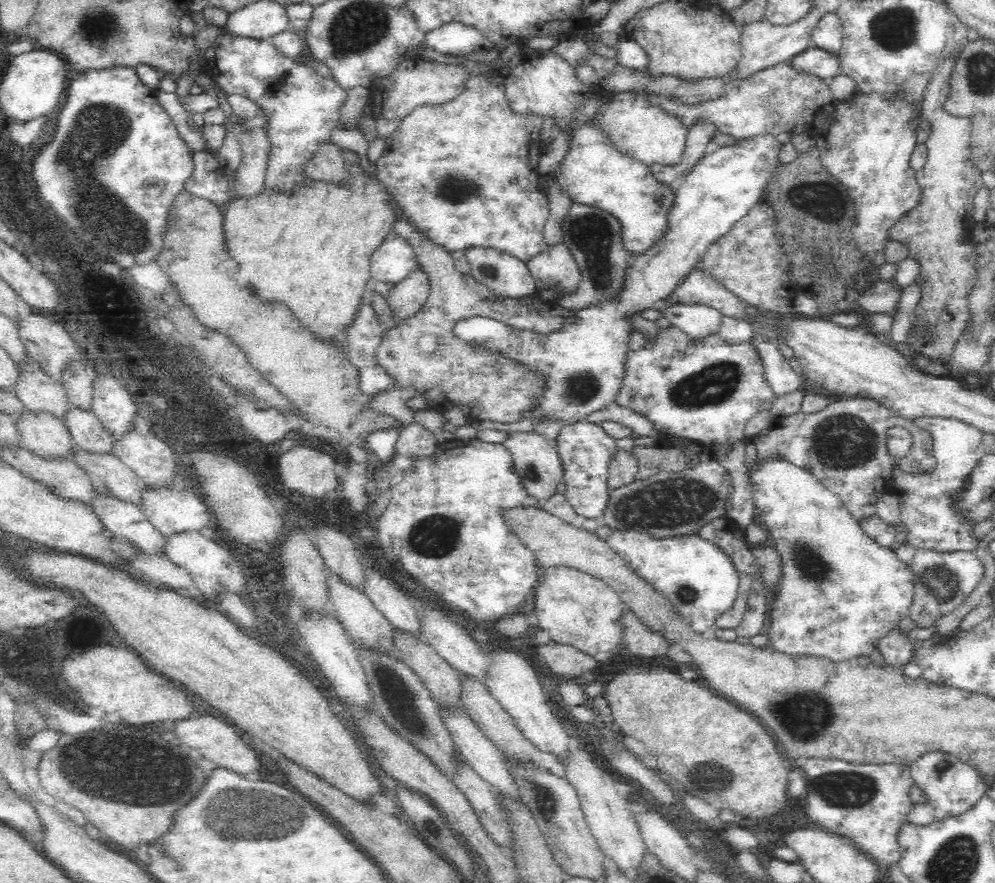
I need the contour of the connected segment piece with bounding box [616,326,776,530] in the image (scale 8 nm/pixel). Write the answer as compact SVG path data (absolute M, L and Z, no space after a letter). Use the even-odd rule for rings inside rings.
M672 326L662 332L658 344L650 346L646 342L644 350L628 354L626 384L622 386L624 390L616 402L644 414L664 436L672 440L690 438L698 444L708 444L716 462L728 470L728 504L732 506L732 510L728 510L728 518L736 520L744 530L758 520L748 468L744 464L744 426L758 412L772 410L776 400L766 378L766 362L754 342L720 346L690 344L680 352L674 348L674 334L678 332L680 330Z

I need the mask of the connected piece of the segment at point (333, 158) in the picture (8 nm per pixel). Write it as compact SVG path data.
M324 140L316 150L302 162L302 174L310 180L338 180L344 174L344 160L338 146Z

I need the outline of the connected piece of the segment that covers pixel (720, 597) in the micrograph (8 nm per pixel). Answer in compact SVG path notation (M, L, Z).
M612 530L606 544L626 562L670 606L676 618L684 620L692 636L702 638L718 630L718 618L726 614L740 594L740 570L734 560L714 542L700 534L654 538L638 530Z

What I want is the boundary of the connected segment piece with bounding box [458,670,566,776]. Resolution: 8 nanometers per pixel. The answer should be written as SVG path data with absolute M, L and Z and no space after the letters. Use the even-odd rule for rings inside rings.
M460 670L460 672L458 672L458 684L460 684L460 704L466 708L468 716L478 722L478 726L482 728L482 732L500 748L500 752L502 752L502 750L510 750L510 752L514 752L518 758L532 758L534 762L546 766L546 768L548 768L552 774L556 774L556 776L566 776L566 768L564 768L562 758L560 758L558 754L552 754L552 752L546 752L546 750L540 750L538 746L534 746L534 742L530 742L530 740L516 728L514 718L504 710L504 706L500 706L500 704L492 698L492 694L490 694L488 686L482 682L482 678L476 678L476 676L466 674L466 672Z

